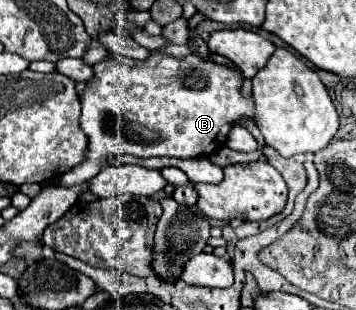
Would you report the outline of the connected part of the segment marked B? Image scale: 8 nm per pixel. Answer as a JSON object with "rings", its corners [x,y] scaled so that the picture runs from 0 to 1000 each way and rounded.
{"rings":[[[430,174],[402,200],[357,194],[340,181],[312,181],[312,194],[284,200],[267,219],[267,245],[244,265],[228,303],[228,413],[250,445],[239,490],[239,523],[177,561],[177,600],[211,600],[272,568],[289,523],[323,503],[486,503],[486,510],[559,510],[587,503],[621,477],[638,452],[649,413],[677,406],[683,387],[716,394],[716,323],[677,303],[683,239],[649,226],[643,213],[604,206],[565,181],[486,187],[469,174]]]}

